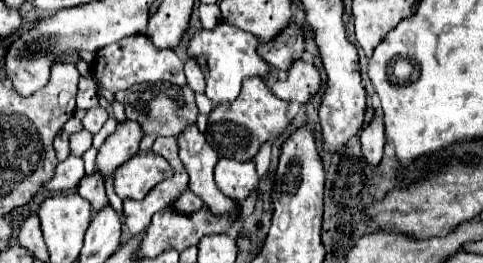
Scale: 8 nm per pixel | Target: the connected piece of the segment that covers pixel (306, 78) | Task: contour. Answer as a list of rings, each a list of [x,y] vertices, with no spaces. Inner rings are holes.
[[[303,60],[293,62],[293,66],[287,70],[285,82],[275,82],[271,86],[273,94],[285,102],[297,100],[299,104],[309,102],[317,90],[321,88],[321,74],[313,64],[307,64]]]

